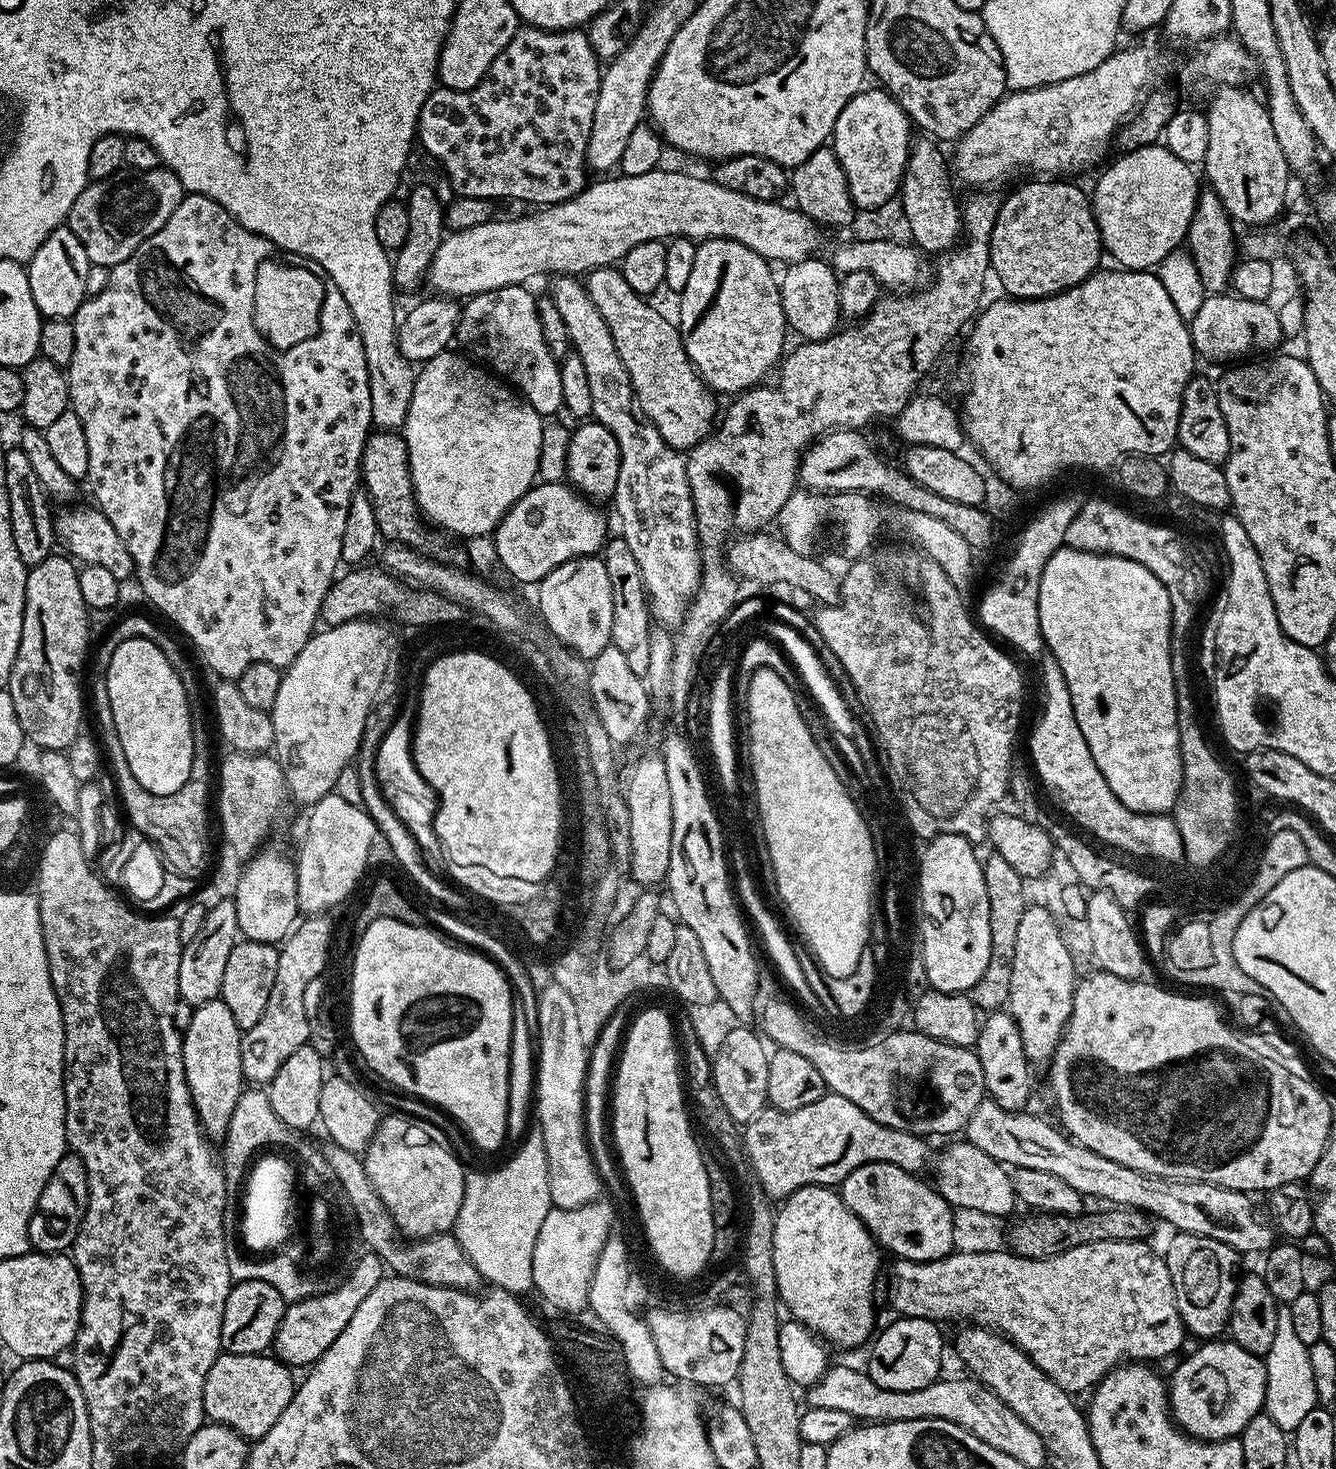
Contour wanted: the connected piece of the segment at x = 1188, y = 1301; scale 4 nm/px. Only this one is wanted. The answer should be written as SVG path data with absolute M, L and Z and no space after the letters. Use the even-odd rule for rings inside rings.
M1176 1232L1173 1237L1168 1244L1166 1259L1184 1327L1191 1335L1193 1332L1196 1336L1204 1336L1200 1338L1219 1337L1228 1327L1228 1315L1232 1312L1238 1279L1236 1267L1241 1257L1226 1246L1226 1242L1218 1242L1214 1238L1189 1232Z

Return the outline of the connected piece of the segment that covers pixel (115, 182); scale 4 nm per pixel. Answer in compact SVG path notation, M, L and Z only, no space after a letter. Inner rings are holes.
M166 167L145 172L121 170L85 186L68 212L66 227L82 242L90 263L110 270L118 262L126 262L150 234L162 230L185 195L182 182Z

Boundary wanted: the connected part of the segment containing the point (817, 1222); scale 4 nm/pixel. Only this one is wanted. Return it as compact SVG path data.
M811 1184L800 1188L790 1194L775 1213L773 1260L779 1303L788 1307L787 1315L791 1319L803 1324L833 1349L856 1348L859 1344L869 1343L877 1327L876 1279L880 1276L880 1256L880 1245L868 1233L864 1223L844 1205L844 1199L835 1187Z

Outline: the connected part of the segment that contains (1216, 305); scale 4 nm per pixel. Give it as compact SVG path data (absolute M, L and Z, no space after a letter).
M1230 292L1213 293L1207 295L1198 314L1190 321L1189 332L1192 338L1192 345L1195 346L1197 355L1201 359L1208 359L1214 362L1234 362L1257 354L1264 354L1273 351L1283 341L1280 320L1277 309L1267 301L1243 299Z

